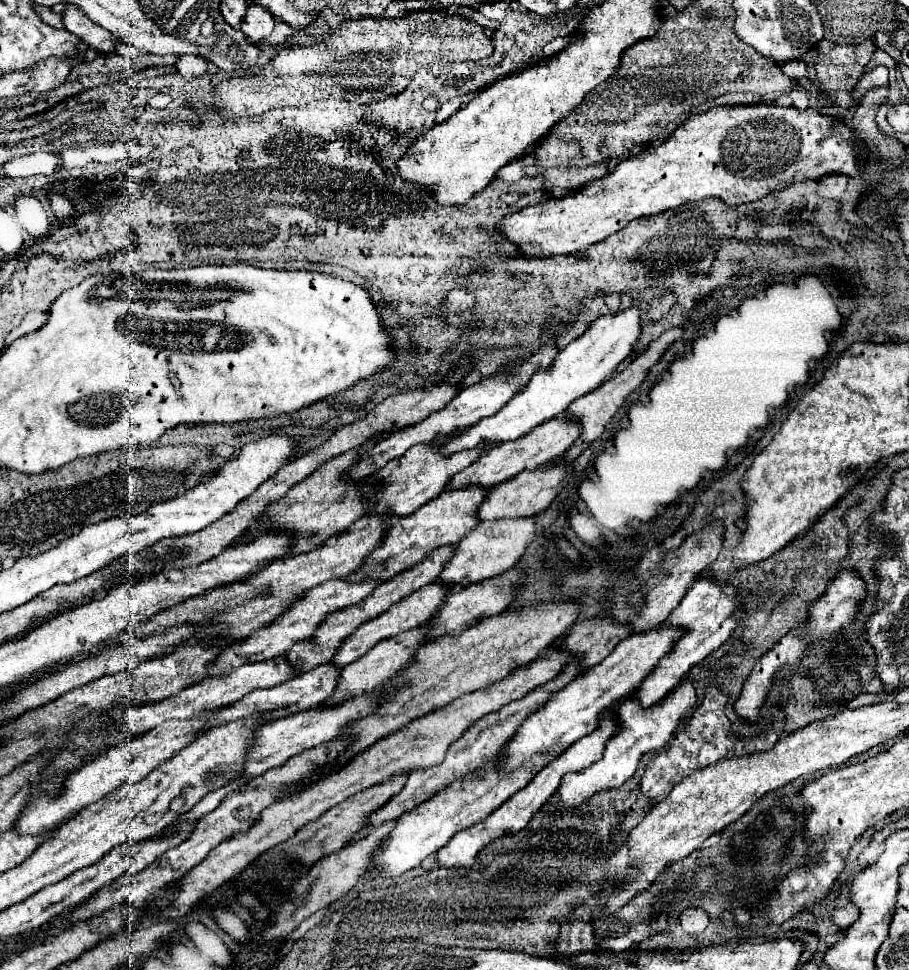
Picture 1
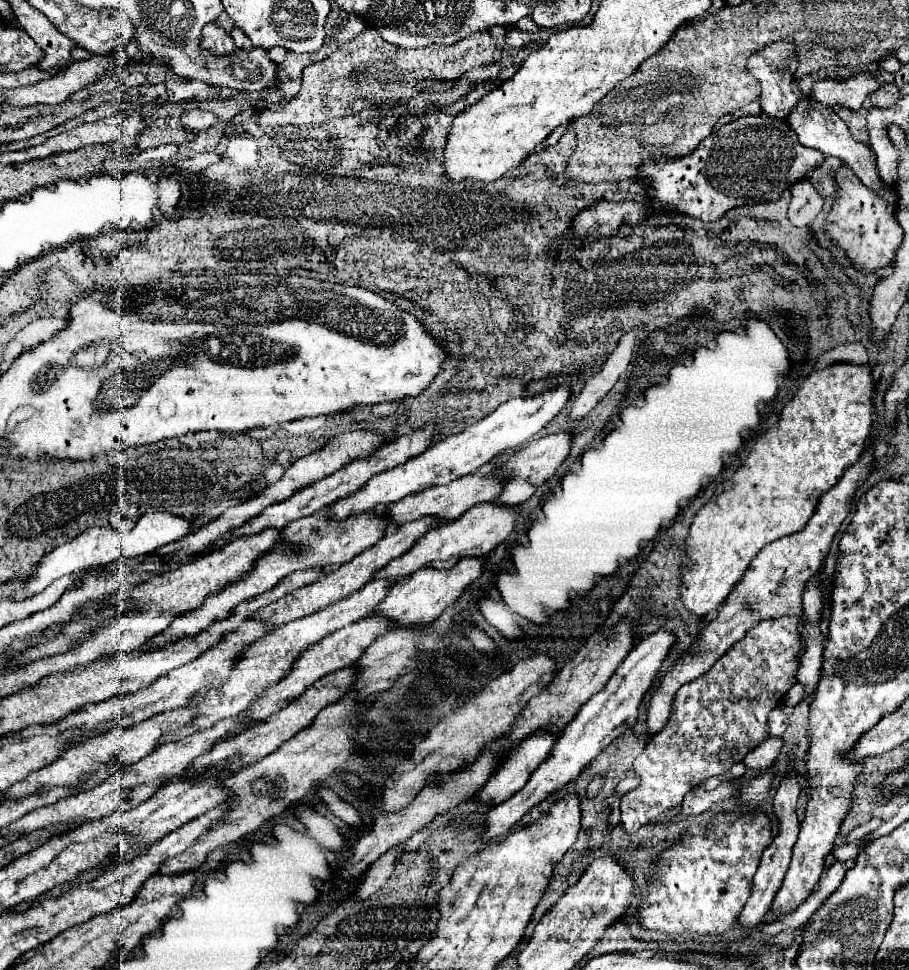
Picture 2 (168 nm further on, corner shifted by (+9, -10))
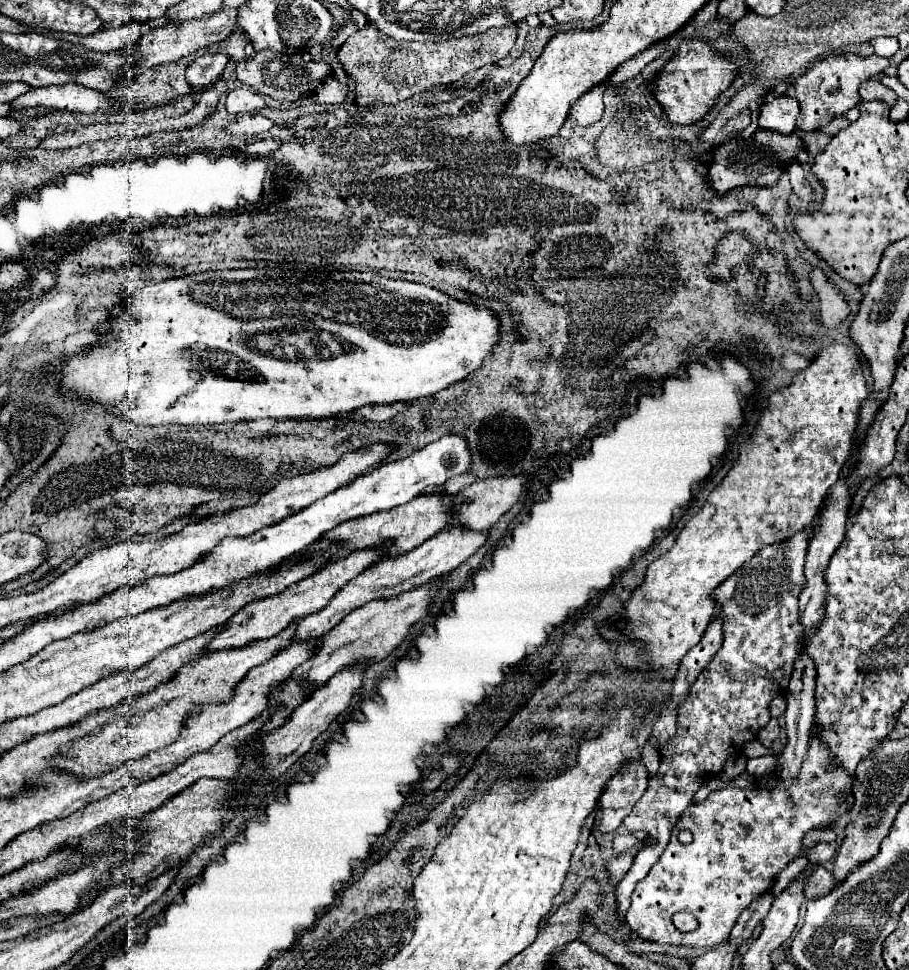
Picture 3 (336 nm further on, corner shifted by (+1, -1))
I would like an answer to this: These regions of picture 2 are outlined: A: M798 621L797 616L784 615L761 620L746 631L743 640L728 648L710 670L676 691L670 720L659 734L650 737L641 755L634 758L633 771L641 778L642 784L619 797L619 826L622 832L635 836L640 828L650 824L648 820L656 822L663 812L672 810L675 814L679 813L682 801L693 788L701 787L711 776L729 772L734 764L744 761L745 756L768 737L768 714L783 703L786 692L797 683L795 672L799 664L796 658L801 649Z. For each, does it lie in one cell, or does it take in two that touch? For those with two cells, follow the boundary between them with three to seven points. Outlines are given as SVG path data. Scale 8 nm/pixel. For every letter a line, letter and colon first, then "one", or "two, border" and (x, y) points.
A: one

